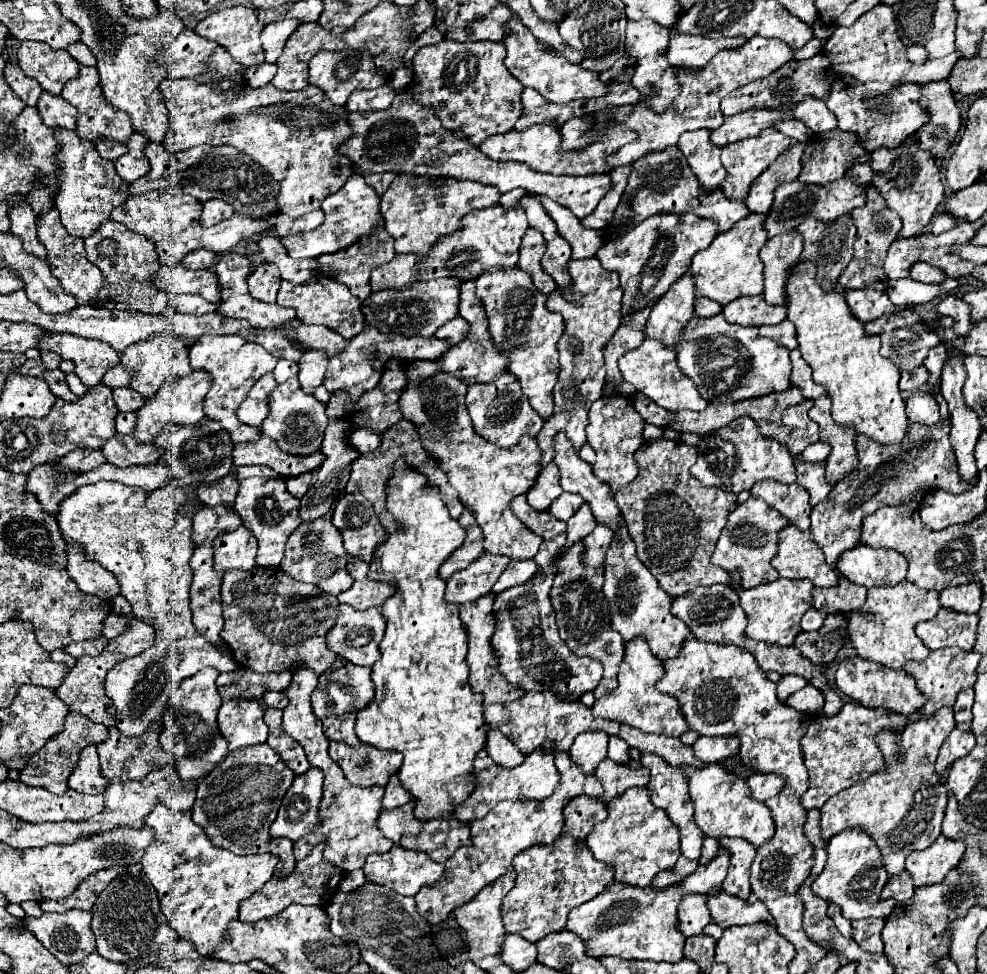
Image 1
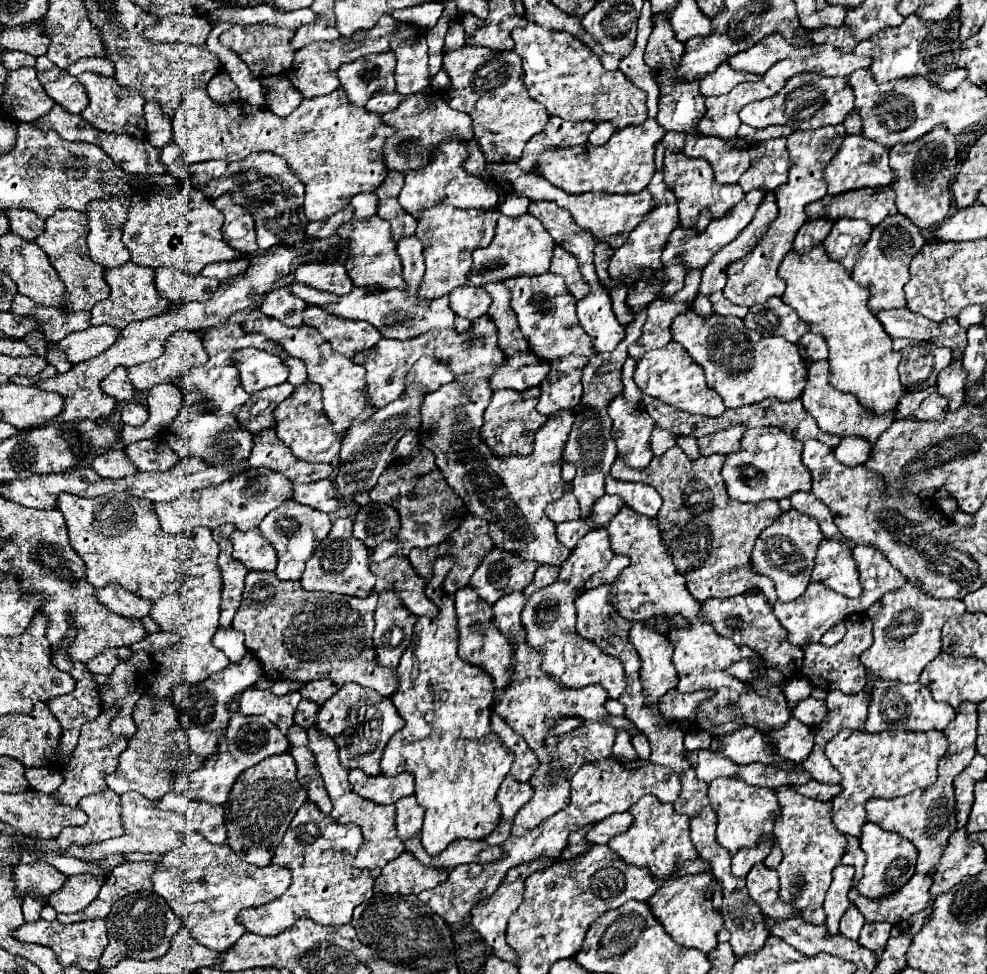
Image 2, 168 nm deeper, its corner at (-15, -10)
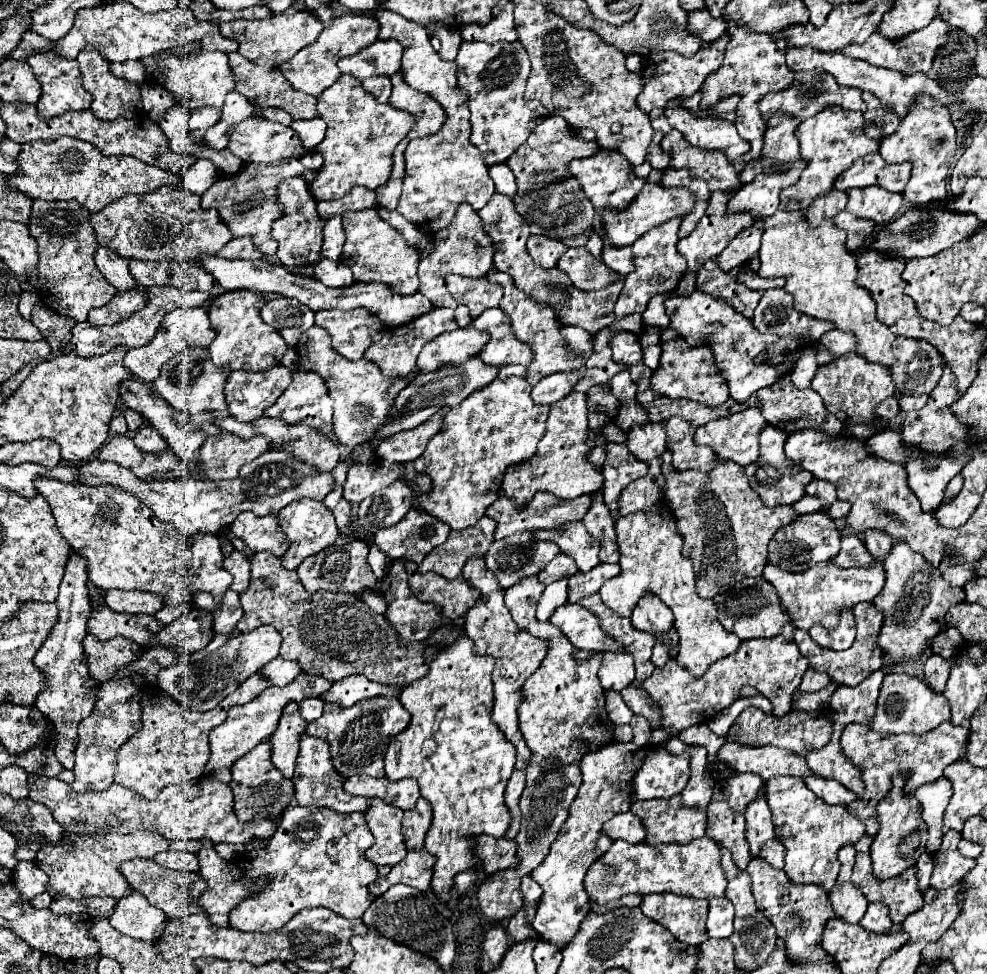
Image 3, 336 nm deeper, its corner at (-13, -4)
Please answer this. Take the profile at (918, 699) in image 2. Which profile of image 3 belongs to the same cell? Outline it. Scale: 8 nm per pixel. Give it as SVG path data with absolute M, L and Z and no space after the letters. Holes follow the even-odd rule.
M888 673L880 689L876 713L868 723L870 731L878 733L926 733L950 719L950 705L944 695L934 693L922 679L908 673Z

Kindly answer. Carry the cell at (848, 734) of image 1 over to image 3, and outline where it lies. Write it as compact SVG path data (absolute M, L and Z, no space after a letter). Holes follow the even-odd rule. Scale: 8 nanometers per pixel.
M950 721L922 735L884 735L884 733L874 733L858 723L846 725L840 737L840 749L850 759L850 763L862 771L862 781L864 781L864 793L858 795L856 801L846 805L848 813L866 825L868 835L874 835L878 831L874 807L892 789L894 773L906 775L904 793L912 793L920 785L926 785L942 777L944 767L958 761L960 755L966 753L966 741L968 741L968 731L964 727L952 725Z

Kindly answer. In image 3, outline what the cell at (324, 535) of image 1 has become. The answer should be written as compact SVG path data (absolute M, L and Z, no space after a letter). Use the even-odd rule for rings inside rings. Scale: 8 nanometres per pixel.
M338 535L336 539L336 547L332 549L324 549L318 555L310 555L308 559L304 559L300 563L300 567L296 569L302 585L306 587L306 591L314 593L314 591L348 591L348 593L358 593L366 587L372 587L376 583L376 577L366 561L370 547L364 539L356 539L356 537L346 537L346 535Z

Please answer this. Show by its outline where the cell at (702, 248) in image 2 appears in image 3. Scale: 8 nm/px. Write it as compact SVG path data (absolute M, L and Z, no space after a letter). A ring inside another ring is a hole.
M798 159L786 173L766 173L766 177L754 177L754 181L742 185L730 201L726 213L748 213L750 217L768 217L778 209L778 195L784 187L790 187L798 181L804 169L804 161Z

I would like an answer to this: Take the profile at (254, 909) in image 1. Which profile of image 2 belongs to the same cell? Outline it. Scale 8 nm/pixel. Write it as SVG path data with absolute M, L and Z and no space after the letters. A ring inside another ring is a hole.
M304 803L292 819L282 843L276 847L272 857L272 865L282 865L292 871L292 885L272 903L240 911L236 921L244 925L246 931L262 937L274 937L292 927L294 921L304 917L334 927L350 923L354 909L374 895L372 873L368 869L356 869L352 865L362 841L364 837L360 827L336 823L330 815L324 815L314 803Z

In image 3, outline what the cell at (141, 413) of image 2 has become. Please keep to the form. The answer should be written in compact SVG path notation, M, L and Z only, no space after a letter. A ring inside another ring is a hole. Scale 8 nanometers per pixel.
M126 409L124 411L124 419L126 419L130 431L138 431L140 425L142 425L142 421L144 421L142 415L138 415L138 411L134 411L134 409Z

